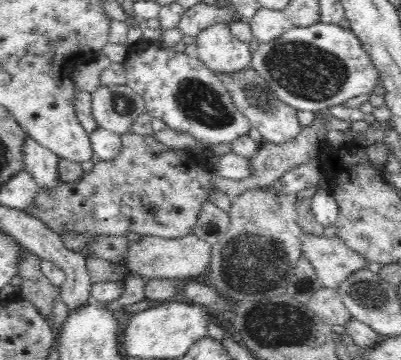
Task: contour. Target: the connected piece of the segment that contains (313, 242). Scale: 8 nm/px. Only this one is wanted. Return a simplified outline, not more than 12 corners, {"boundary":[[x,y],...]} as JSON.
{"boundary":[[304,233],[302,257],[322,287],[340,283],[370,261],[340,237]]}

